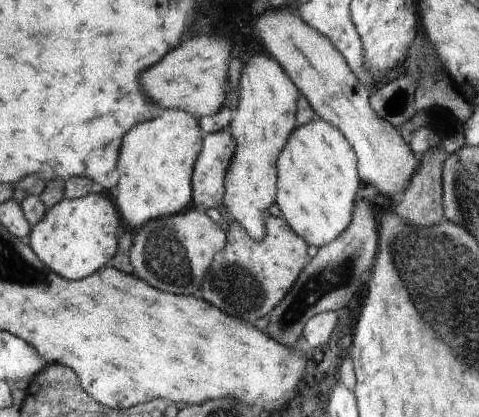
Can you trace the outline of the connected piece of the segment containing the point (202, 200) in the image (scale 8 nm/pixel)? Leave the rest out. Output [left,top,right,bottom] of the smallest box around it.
[192,127,236,208]

